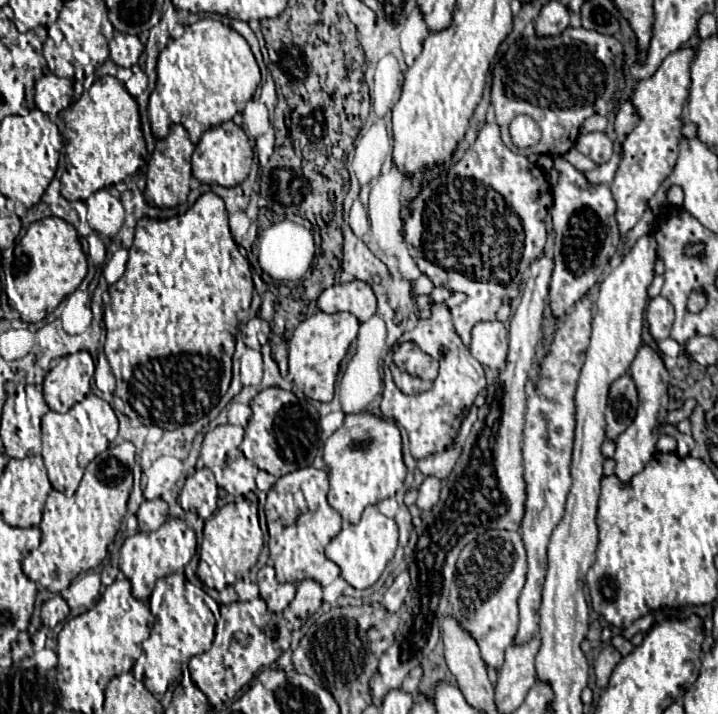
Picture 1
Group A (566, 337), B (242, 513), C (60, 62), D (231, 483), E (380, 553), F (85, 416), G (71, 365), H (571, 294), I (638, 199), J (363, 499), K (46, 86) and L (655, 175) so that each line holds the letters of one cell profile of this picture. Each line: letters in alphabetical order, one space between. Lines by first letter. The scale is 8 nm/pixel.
A
B
C
D
E
F
G
H
I L
J
K

